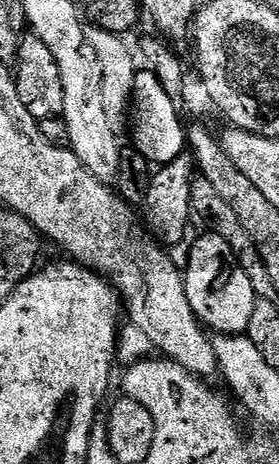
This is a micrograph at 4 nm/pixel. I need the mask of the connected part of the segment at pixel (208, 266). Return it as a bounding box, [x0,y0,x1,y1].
[184,232,256,335]

